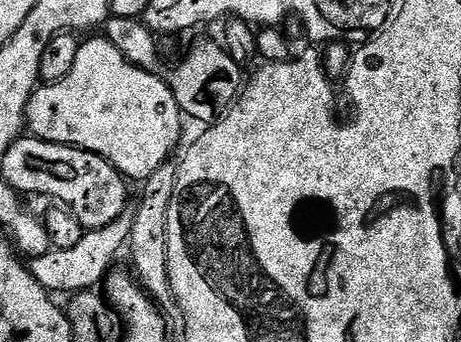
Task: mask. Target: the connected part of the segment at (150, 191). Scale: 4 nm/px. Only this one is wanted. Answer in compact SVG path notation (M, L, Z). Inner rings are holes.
M166 165L158 168L151 177L144 182L143 197L139 199L139 209L135 225L127 244L131 251L133 267L131 267L136 280L152 297L152 300L162 310L163 316L173 325L183 322L183 313L179 304L172 295L171 281L168 279L168 209L171 206L173 193L177 187L179 168L175 165Z

